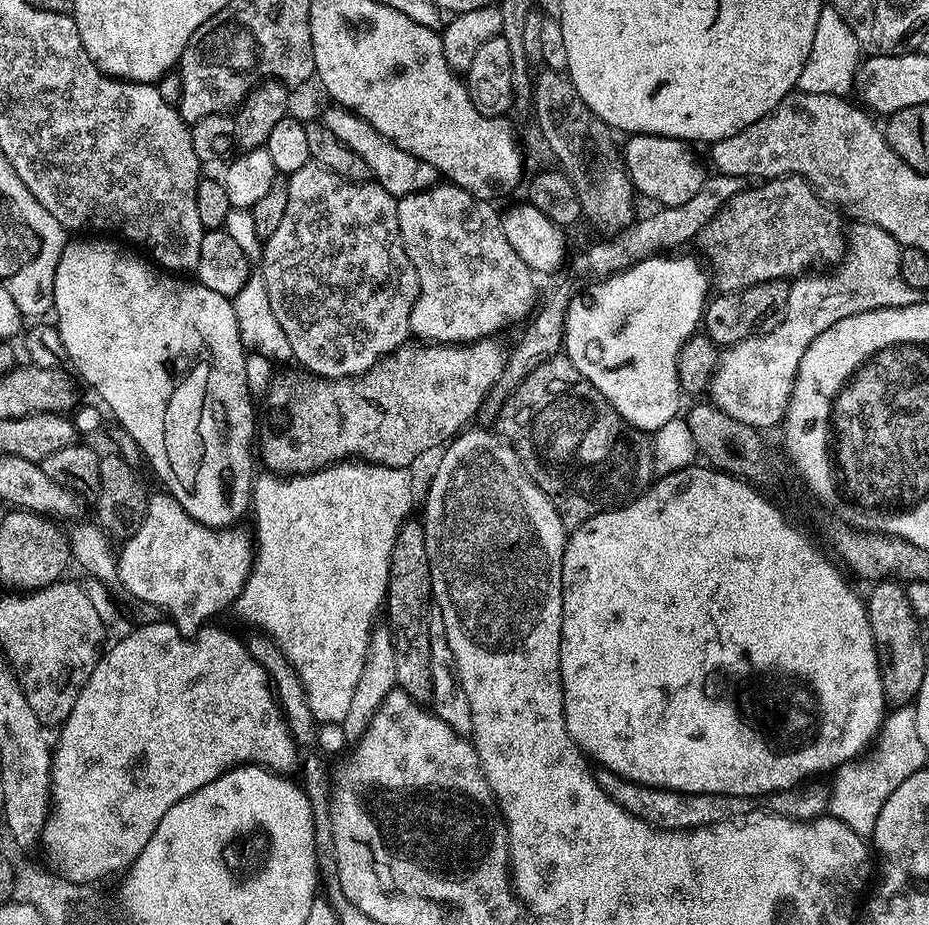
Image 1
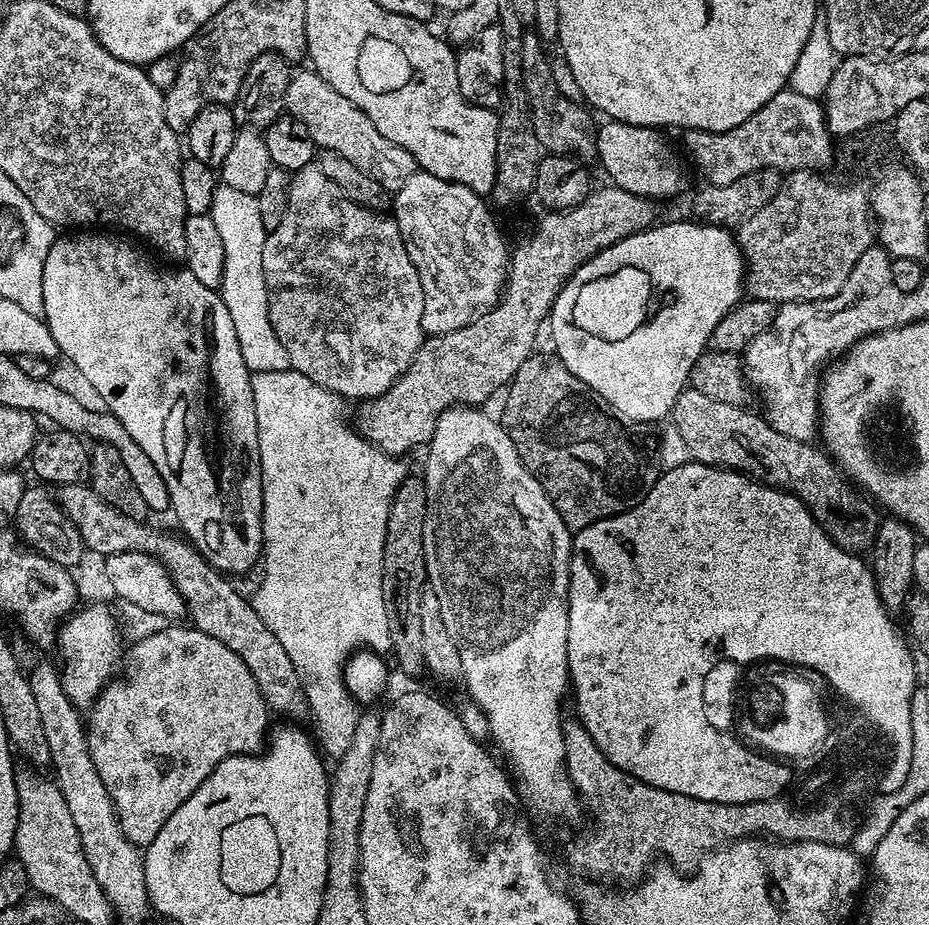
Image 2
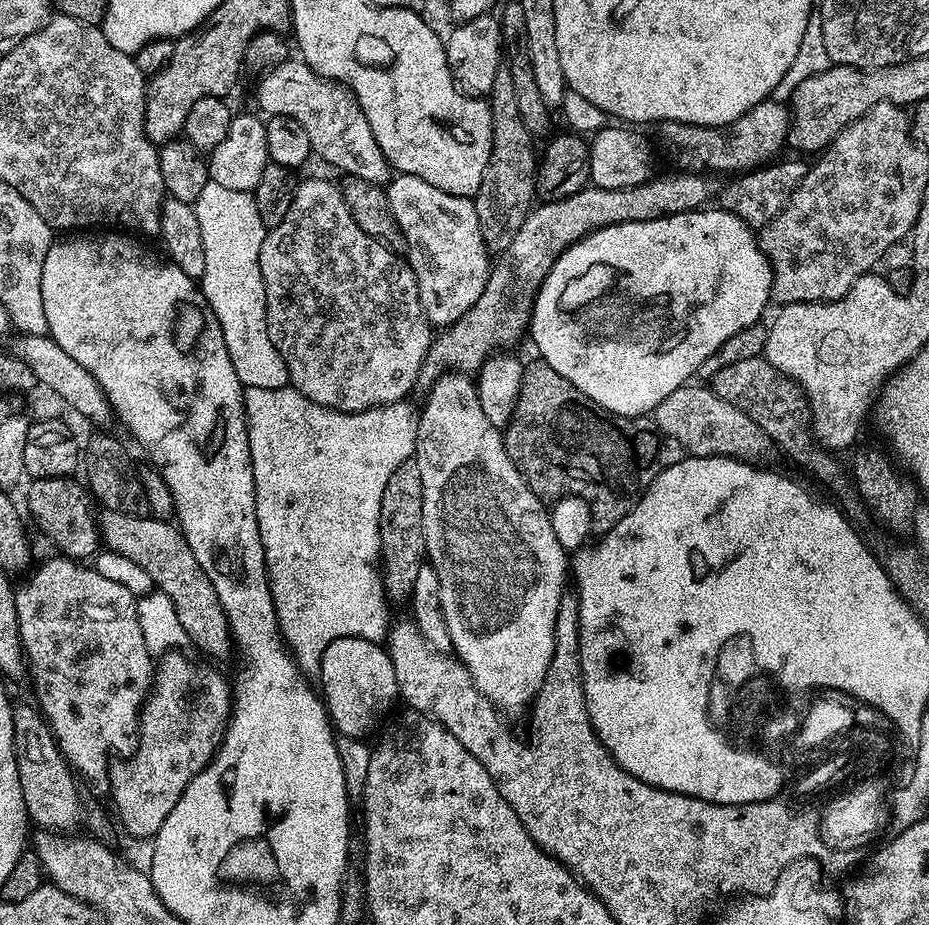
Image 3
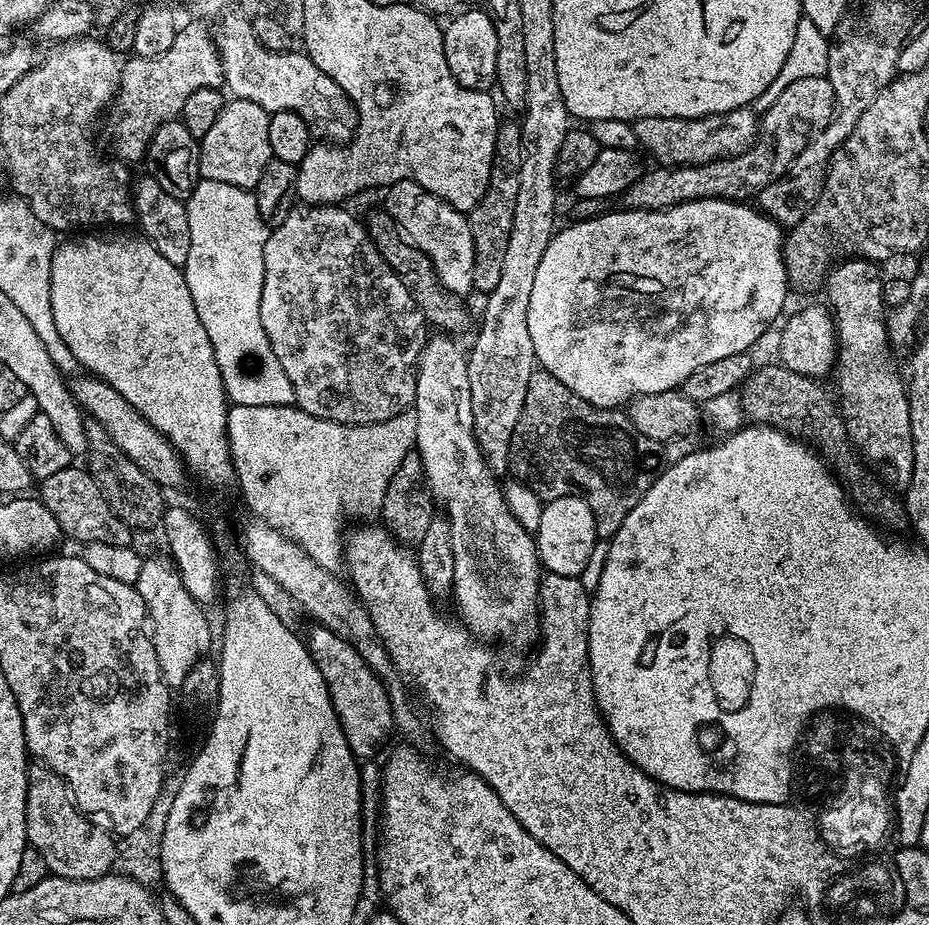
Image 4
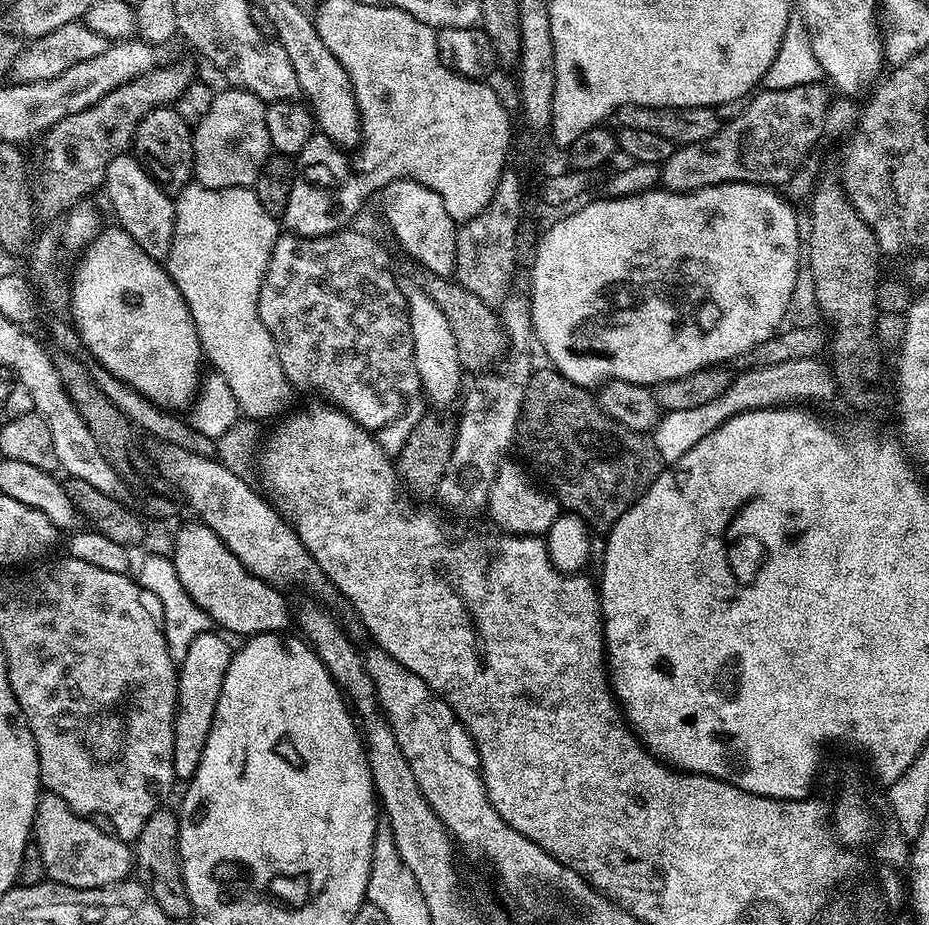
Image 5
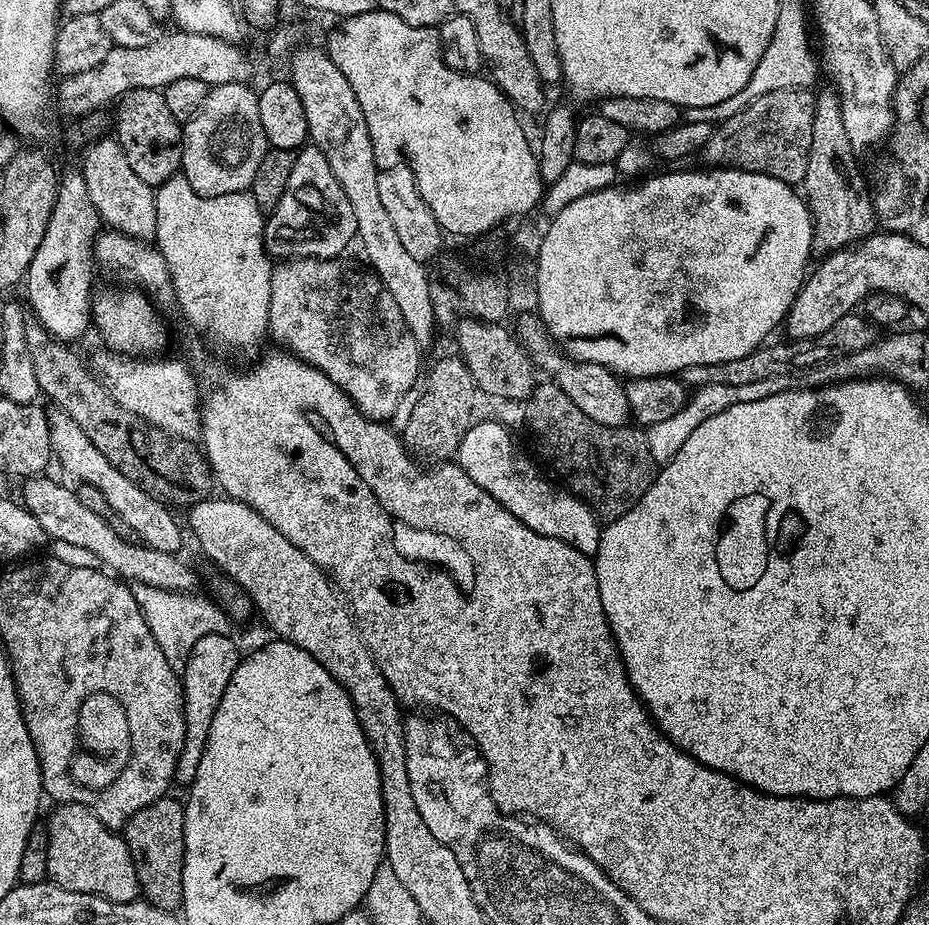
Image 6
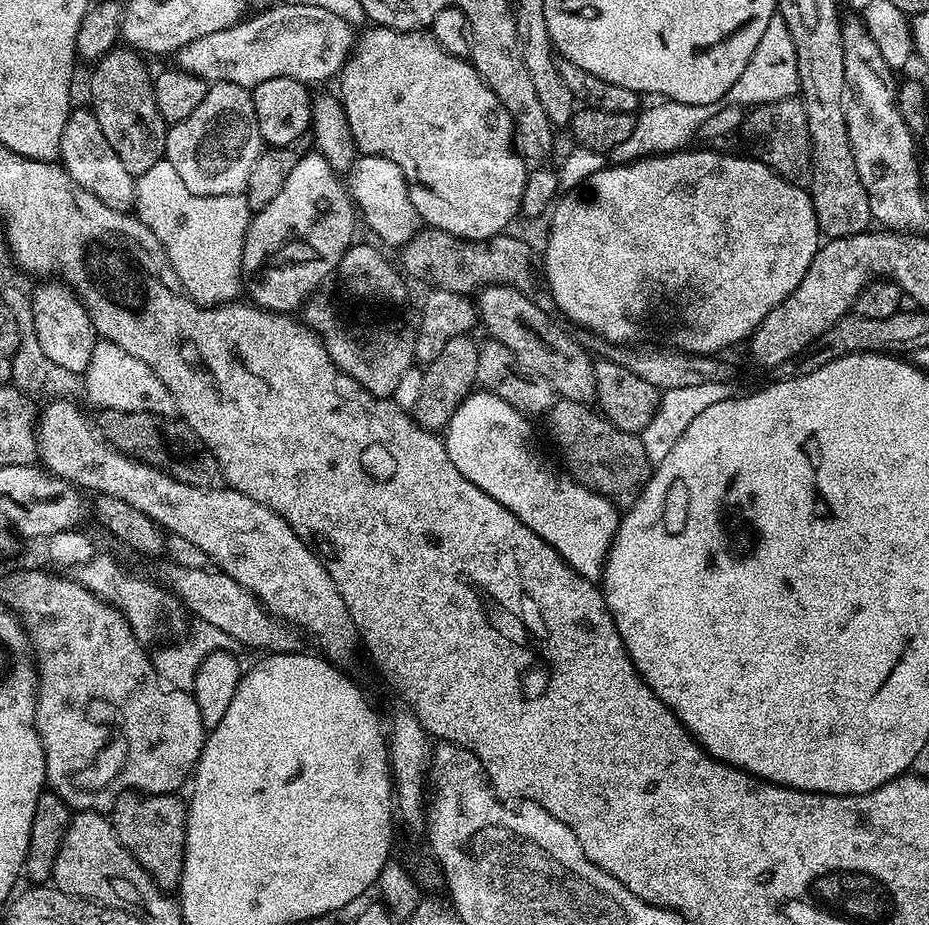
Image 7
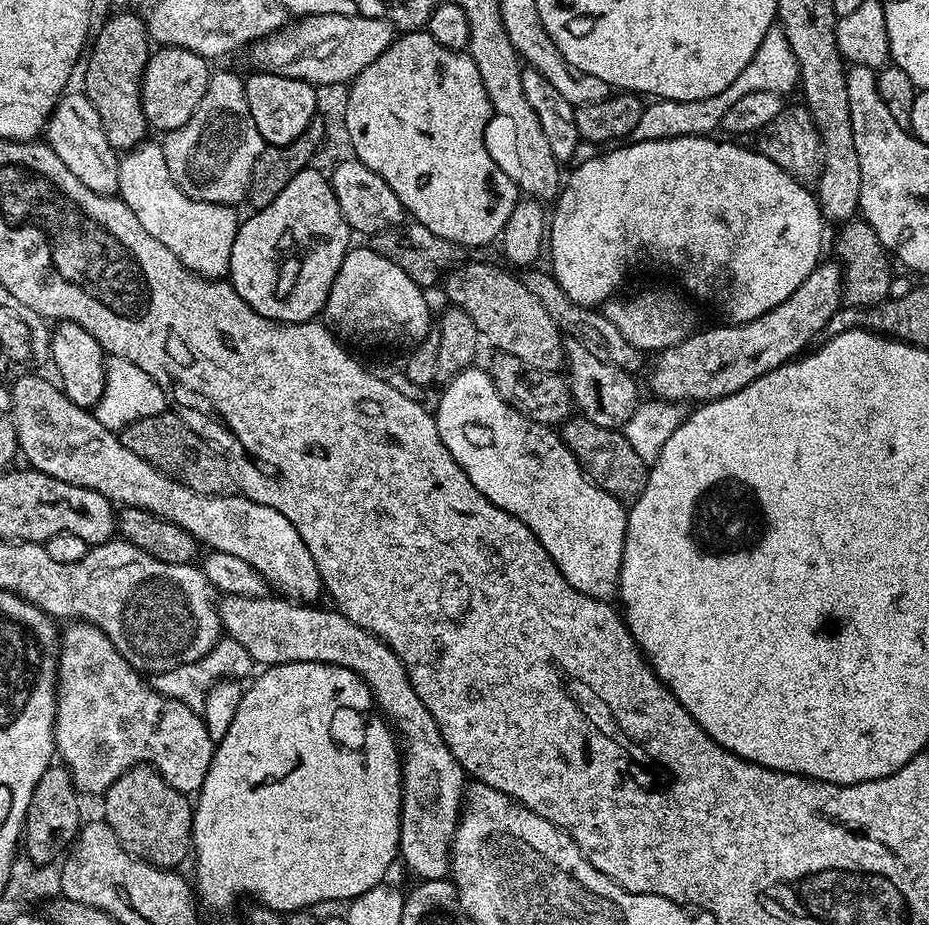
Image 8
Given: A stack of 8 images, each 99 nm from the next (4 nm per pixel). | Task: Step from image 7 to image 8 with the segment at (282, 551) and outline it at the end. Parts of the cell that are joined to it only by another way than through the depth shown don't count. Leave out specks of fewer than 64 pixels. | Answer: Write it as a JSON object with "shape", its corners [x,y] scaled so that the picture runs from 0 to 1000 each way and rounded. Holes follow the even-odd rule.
{"shape":[[[22,406],[11,415],[11,423],[22,489],[34,501],[31,503],[38,509],[48,510],[51,515],[75,521],[80,525],[101,530],[121,542],[122,546],[152,549],[196,569],[196,573],[205,576],[219,591],[221,588],[221,594],[252,599],[273,612],[273,616],[281,618],[302,645],[313,646],[319,651],[343,650],[340,648],[349,640],[349,629],[342,621],[342,612],[320,571],[306,556],[300,556],[294,548],[276,544],[262,534],[223,536],[177,514],[153,495],[149,495],[144,486],[136,486],[124,466],[110,461],[96,442],[75,435],[64,414],[56,412],[55,415],[47,406]]]}

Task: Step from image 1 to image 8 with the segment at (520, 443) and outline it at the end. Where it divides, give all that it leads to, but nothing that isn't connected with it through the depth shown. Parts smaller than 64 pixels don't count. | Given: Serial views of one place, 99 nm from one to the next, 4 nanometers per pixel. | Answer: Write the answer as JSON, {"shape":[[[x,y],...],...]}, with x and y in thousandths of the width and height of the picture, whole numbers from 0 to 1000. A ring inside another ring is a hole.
{"shape":[[[612,452],[605,459],[605,475],[607,481],[618,491],[618,495],[624,501],[624,507],[630,515],[648,530],[656,532],[661,539],[668,543],[679,543],[686,541],[691,534],[691,530],[698,525],[699,503],[691,499],[691,495],[678,478],[674,478],[671,466],[639,461],[639,456],[628,452]]]}

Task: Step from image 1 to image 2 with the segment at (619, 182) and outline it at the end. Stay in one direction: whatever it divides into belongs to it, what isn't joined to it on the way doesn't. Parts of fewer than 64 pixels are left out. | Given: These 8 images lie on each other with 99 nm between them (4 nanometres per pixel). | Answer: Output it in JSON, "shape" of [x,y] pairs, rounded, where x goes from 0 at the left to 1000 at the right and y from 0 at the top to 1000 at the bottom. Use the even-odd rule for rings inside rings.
{"shape":[[[565,34],[562,45],[562,80],[575,145],[579,145],[579,154],[587,165],[595,169],[618,169],[625,175],[633,175],[633,172],[637,173],[642,169],[643,131],[637,131],[638,122],[628,111],[609,106],[605,97],[601,97],[594,83],[592,56],[586,52],[589,52],[587,44],[576,34]]]}

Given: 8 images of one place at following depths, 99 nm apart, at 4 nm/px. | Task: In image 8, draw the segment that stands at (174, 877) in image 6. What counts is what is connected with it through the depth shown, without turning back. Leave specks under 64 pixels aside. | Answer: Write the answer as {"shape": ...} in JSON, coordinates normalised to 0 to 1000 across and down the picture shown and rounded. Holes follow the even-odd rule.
{"shape":[[[146,827],[126,841],[111,857],[112,885],[132,917],[142,925],[169,938],[188,939],[207,919],[209,871],[206,864],[187,854],[159,827]]]}

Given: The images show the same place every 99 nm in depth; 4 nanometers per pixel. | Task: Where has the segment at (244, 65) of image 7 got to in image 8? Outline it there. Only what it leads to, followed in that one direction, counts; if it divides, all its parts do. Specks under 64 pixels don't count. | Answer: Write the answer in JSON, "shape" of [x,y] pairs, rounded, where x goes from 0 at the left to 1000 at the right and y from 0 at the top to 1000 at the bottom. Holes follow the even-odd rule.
{"shape":[[[342,15],[329,17],[318,24],[307,25],[300,35],[293,35],[270,49],[271,74],[294,78],[308,84],[328,86],[330,91],[374,92],[403,63],[407,63],[421,50],[428,38],[427,31],[411,19],[374,17],[372,15]]]}

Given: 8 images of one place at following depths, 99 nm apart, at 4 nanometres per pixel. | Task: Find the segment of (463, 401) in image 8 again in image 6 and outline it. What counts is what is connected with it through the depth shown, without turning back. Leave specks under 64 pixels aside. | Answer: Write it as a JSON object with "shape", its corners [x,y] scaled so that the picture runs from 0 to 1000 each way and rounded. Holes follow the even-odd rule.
{"shape":[[[513,453],[495,479],[490,496],[495,506],[519,530],[523,530],[541,549],[549,551],[553,560],[561,562],[571,573],[601,582],[618,590],[626,599],[640,602],[648,574],[647,563],[634,546],[606,526],[593,523],[575,503],[568,493],[555,481],[555,476],[534,454]]]}

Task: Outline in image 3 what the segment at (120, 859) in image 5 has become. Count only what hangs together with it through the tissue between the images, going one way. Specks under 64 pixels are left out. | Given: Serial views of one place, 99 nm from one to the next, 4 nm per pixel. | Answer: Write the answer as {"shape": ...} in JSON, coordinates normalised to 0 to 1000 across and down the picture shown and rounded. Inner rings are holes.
{"shape":[[[18,760],[15,776],[15,815],[19,828],[19,845],[24,845],[24,863],[31,888],[40,896],[59,902],[73,902],[86,886],[86,861],[82,857],[83,840],[65,809],[47,775],[33,760]]]}

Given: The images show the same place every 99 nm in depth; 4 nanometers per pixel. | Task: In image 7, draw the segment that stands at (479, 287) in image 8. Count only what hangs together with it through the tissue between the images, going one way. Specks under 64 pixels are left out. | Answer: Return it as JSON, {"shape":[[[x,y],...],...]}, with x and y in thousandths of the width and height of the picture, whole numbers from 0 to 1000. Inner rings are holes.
{"shape":[[[526,307],[525,310],[517,312],[515,317],[517,323],[517,346],[525,354],[524,362],[529,366],[540,370],[553,383],[555,390],[566,402],[572,402],[575,406],[581,406],[588,413],[592,413],[594,423],[600,429],[608,432],[617,432],[623,437],[636,438],[642,430],[642,395],[638,386],[623,366],[610,363],[601,351],[594,347],[595,343],[588,335],[579,335],[566,318],[553,314],[544,307]]]}

